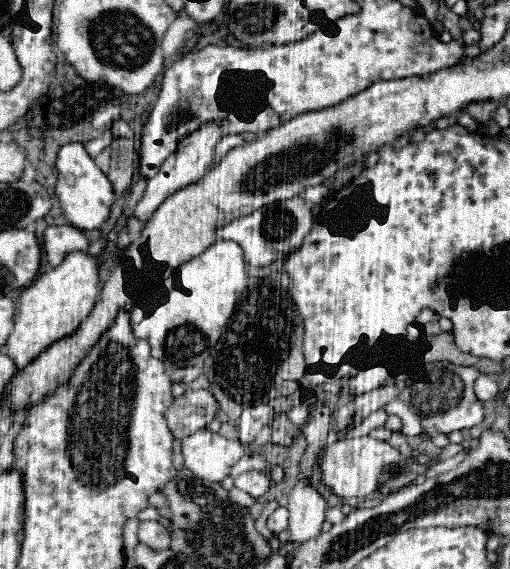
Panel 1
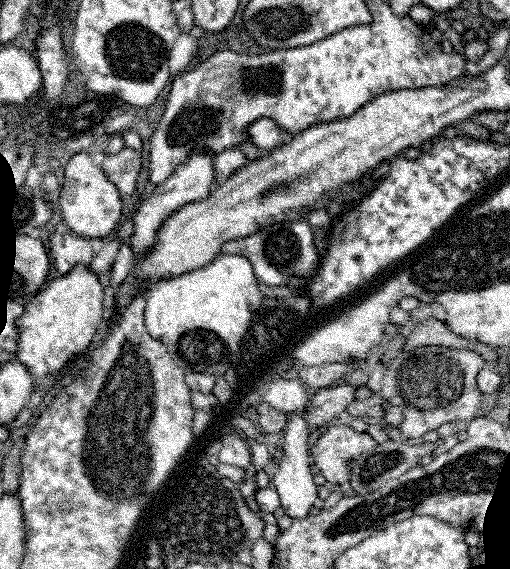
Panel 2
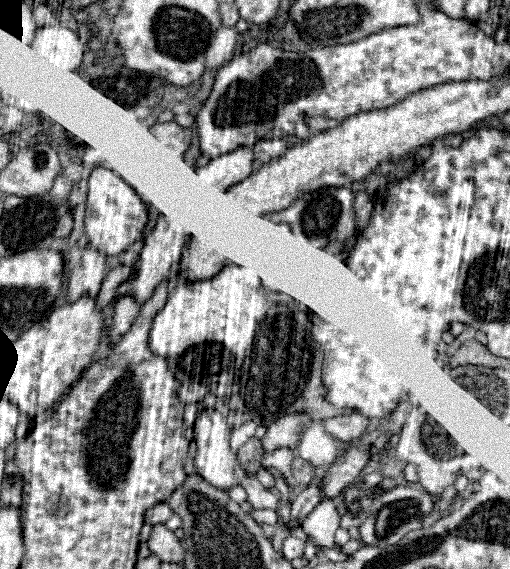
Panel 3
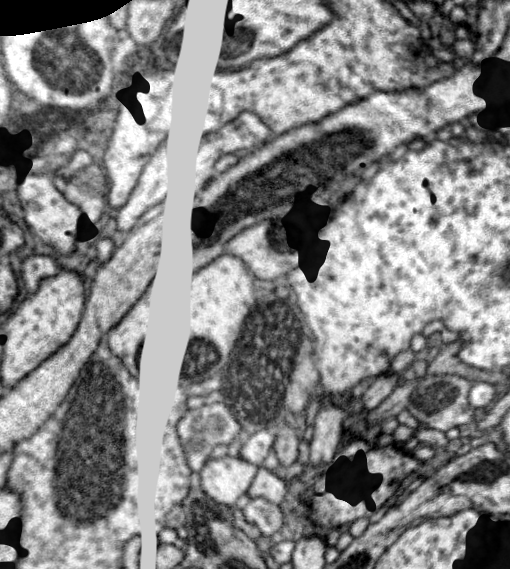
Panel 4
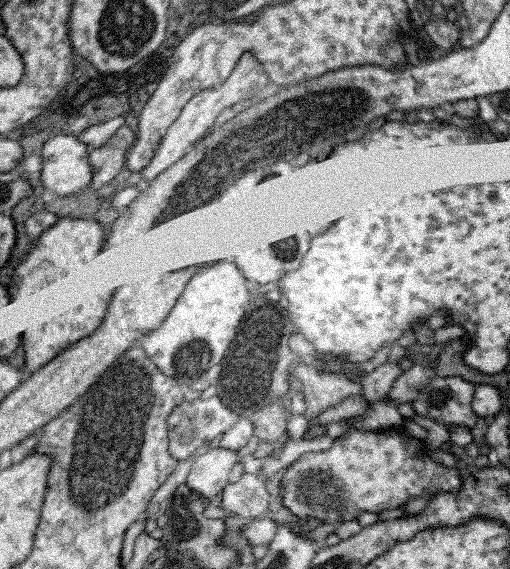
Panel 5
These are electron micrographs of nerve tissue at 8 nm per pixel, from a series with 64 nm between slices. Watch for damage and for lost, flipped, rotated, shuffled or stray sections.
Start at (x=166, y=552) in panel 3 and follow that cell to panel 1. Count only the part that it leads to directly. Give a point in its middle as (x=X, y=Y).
(x=152, y=533)

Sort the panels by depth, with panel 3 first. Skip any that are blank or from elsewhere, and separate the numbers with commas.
3, 2, 1, 4, 5

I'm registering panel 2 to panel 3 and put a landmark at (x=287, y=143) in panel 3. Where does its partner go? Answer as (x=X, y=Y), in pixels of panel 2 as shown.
(x=244, y=165)

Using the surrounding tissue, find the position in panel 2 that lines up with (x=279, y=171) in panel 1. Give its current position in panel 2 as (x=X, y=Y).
(x=282, y=192)

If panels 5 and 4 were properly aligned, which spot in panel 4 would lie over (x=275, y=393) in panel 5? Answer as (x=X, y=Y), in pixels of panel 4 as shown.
(x=285, y=407)

